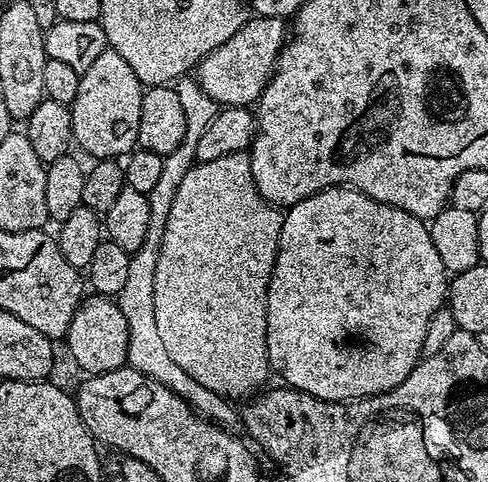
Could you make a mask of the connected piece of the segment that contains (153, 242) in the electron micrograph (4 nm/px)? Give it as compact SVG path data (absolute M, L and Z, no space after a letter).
M183 78L178 81L177 91L181 98L181 107L185 113L183 123L183 137L173 150L173 154L163 157L161 162L161 175L153 190L147 192L149 202L149 230L145 233L145 242L137 246L137 250L131 253L129 258L129 274L125 278L125 286L121 286L117 297L117 303L121 314L125 316L125 323L129 326L129 354L127 364L133 370L161 382L169 390L173 390L183 400L186 400L200 416L205 416L209 420L215 421L220 428L228 430L234 429L240 423L241 416L238 411L231 409L232 401L225 396L218 396L211 390L205 390L199 382L189 378L173 358L169 358L169 353L161 343L161 337L157 331L157 321L153 315L153 278L157 274L157 258L159 257L159 243L165 234L165 222L169 222L169 209L173 206L173 198L177 198L177 190L181 187L181 178L189 174L189 170L195 163L197 141L205 131L205 126L215 117L217 105L213 98L201 90L198 79Z

